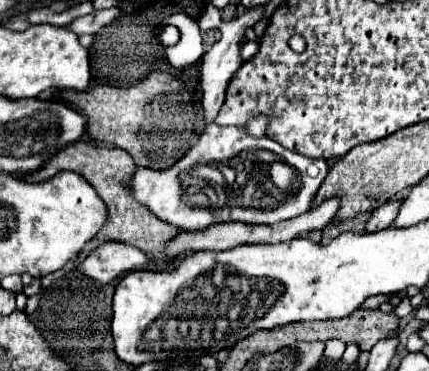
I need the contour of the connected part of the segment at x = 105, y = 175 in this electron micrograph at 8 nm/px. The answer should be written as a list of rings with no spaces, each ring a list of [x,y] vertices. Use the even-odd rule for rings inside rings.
[[[77,141],[69,147],[65,147],[63,151],[59,151],[47,165],[43,165],[37,173],[27,175],[29,181],[39,181],[39,179],[49,179],[59,171],[79,171],[97,191],[97,195],[103,199],[103,203],[109,209],[109,219],[103,225],[103,229],[97,233],[97,237],[85,245],[85,249],[79,253],[79,259],[85,259],[87,253],[97,245],[97,243],[105,243],[105,241],[123,241],[129,243],[133,247],[139,247],[141,251],[145,251],[147,255],[159,255],[159,261],[167,263],[169,257],[165,257],[163,247],[165,243],[175,237],[179,231],[169,225],[163,223],[161,219],[157,219],[155,215],[151,215],[151,211],[147,211],[147,207],[143,207],[133,195],[131,195],[131,187],[127,187],[127,183],[131,181],[131,175],[135,173],[137,165],[131,159],[131,155],[119,147],[97,147],[93,143],[85,143],[85,141]]]

